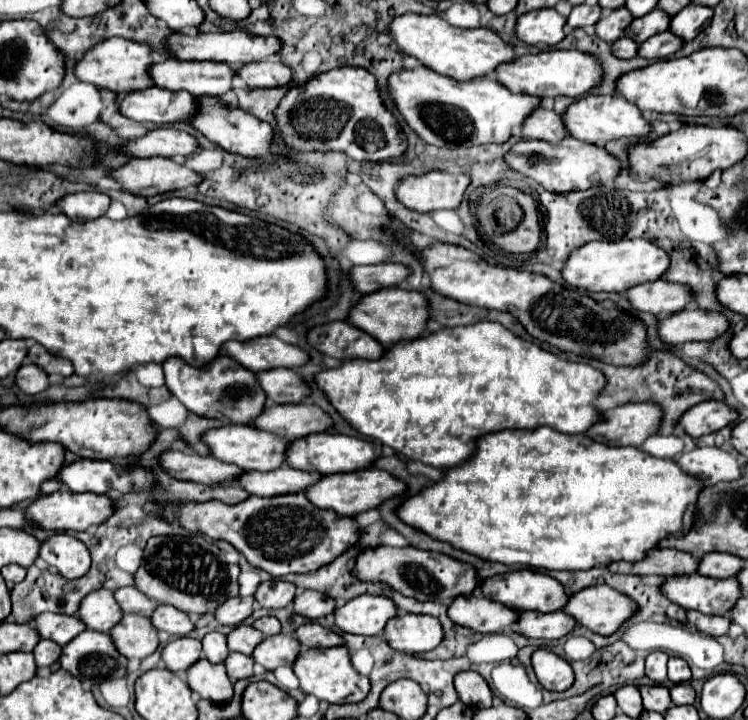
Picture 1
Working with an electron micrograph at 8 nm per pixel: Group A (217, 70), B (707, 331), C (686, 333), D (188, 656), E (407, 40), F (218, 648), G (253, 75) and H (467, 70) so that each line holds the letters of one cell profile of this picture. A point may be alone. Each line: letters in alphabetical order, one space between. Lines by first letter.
A
B C
D
E H
F
G

